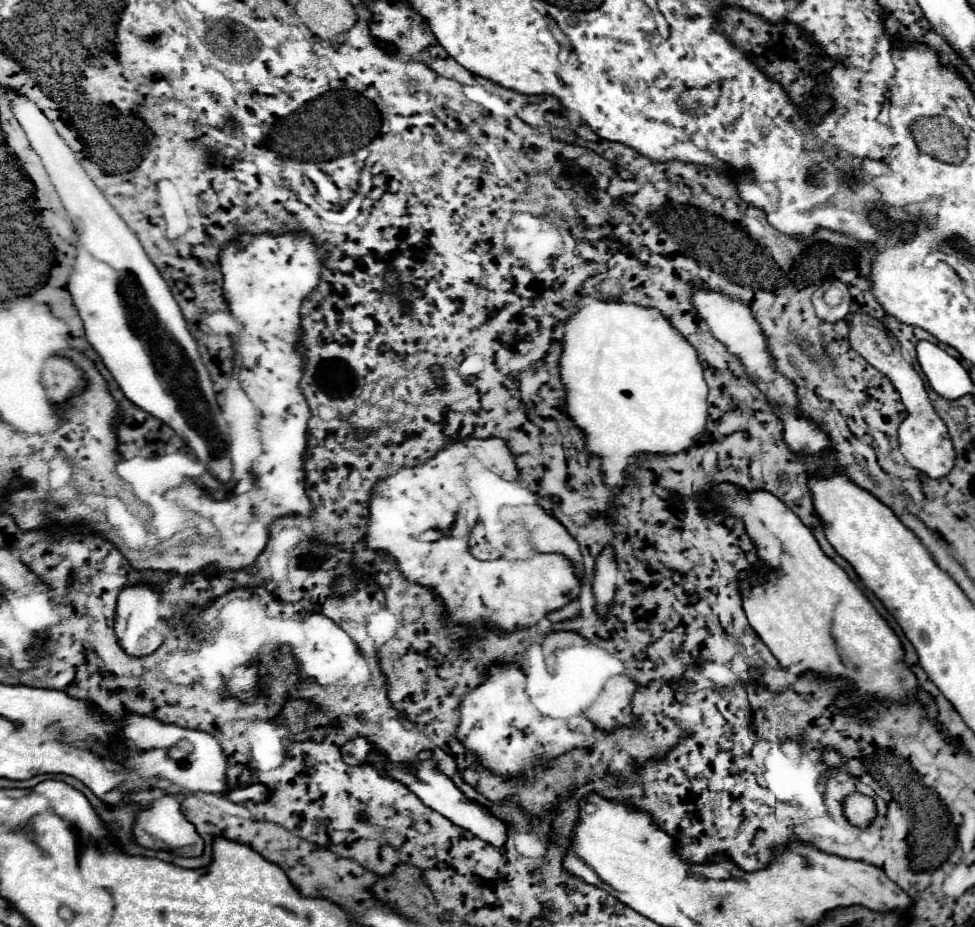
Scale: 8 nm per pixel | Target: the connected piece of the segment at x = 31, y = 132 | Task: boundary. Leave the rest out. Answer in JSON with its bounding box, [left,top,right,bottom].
[5,88,231,482]

